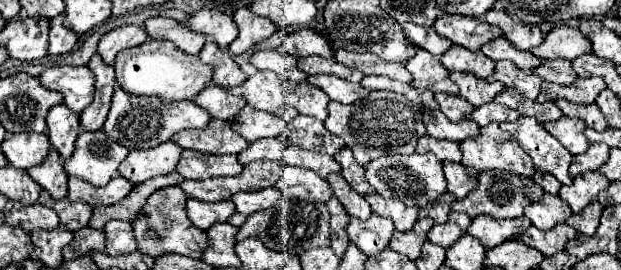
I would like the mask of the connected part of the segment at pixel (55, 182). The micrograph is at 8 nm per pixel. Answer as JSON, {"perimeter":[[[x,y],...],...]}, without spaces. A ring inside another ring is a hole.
{"perimeter":[[[51,149],[45,163],[39,167],[33,167],[29,171],[29,175],[43,189],[47,189],[53,199],[67,197],[67,173],[63,169],[63,159],[59,157],[59,153],[55,149]]]}

